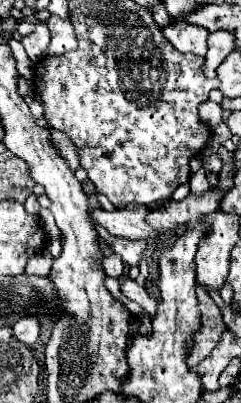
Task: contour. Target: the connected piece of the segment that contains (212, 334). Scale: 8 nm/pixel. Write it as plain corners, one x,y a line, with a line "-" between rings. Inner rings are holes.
195,285
195,289
197,289
199,307
201,307
201,327
193,333
195,335
193,337
193,345
187,349
187,365
189,367
195,367
203,359
207,359
209,353
219,343
223,331
225,331
225,323
223,323
223,317
221,317
219,307
203,291
203,287

